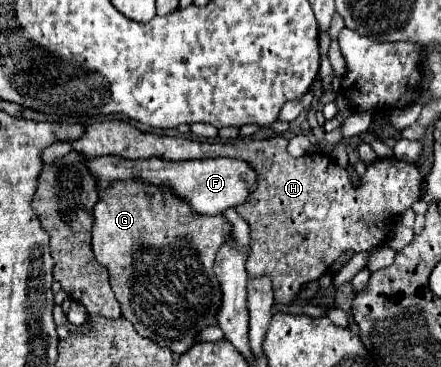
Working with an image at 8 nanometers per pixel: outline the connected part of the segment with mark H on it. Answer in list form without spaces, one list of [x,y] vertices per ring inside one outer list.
[[[105,121],[105,123],[91,123],[85,127],[85,133],[73,141],[73,149],[89,155],[119,155],[125,159],[147,159],[159,157],[167,161],[183,161],[183,159],[205,159],[205,157],[239,157],[245,159],[249,165],[255,167],[259,173],[259,183],[251,189],[251,199],[245,205],[239,205],[235,211],[241,213],[249,221],[251,227],[251,255],[245,263],[247,273],[251,279],[267,275],[273,283],[275,301],[283,305],[291,305],[297,301],[297,295],[303,285],[317,281],[333,261],[347,249],[351,251],[369,251],[375,245],[383,243],[387,237],[385,221],[389,215],[399,215],[413,205],[422,194],[423,177],[419,168],[407,161],[391,159],[377,159],[375,163],[367,165],[366,172],[361,178],[361,185],[355,189],[349,181],[347,169],[339,167],[333,157],[329,155],[305,155],[305,157],[291,157],[287,153],[287,141],[283,137],[271,139],[245,139],[235,145],[227,143],[199,143],[197,139],[181,136],[163,136],[143,133],[125,121]]]

